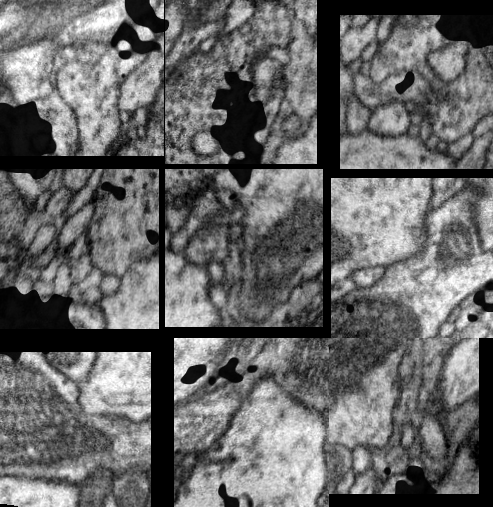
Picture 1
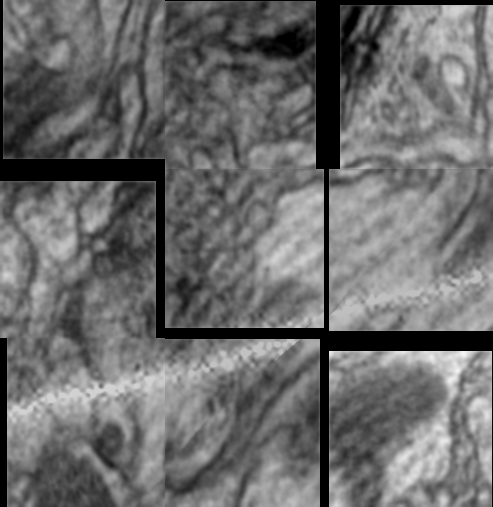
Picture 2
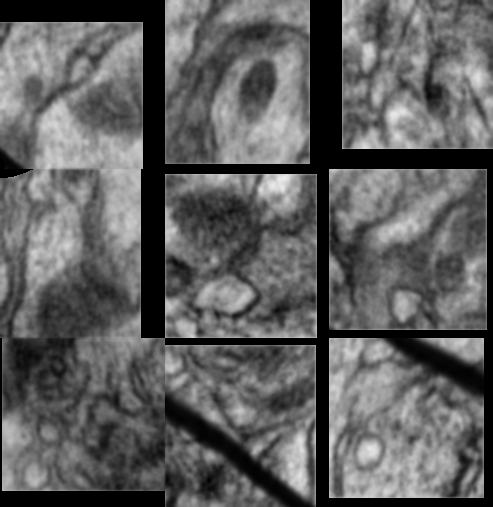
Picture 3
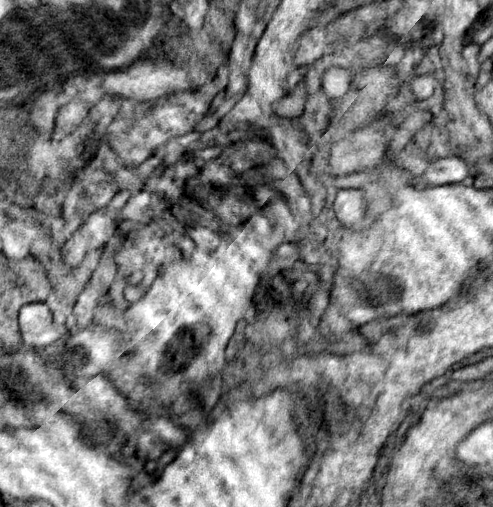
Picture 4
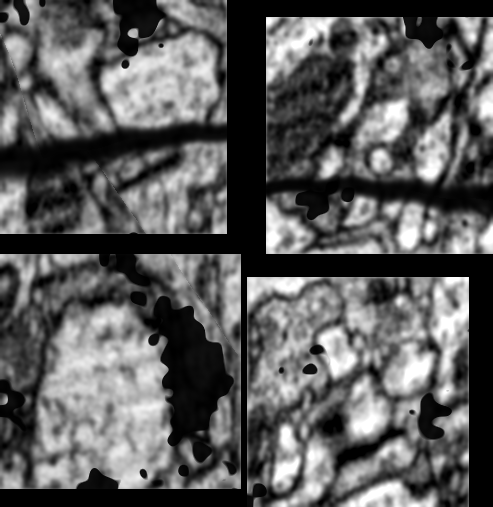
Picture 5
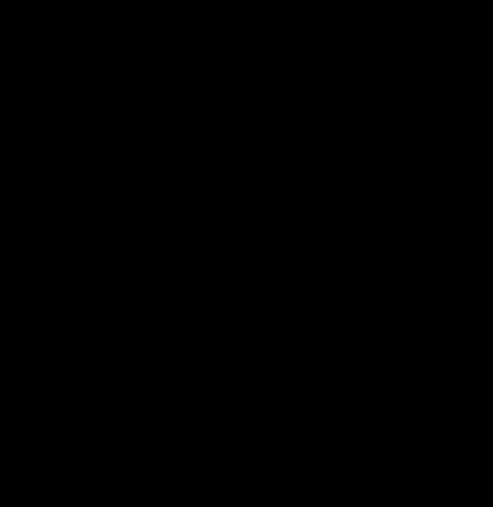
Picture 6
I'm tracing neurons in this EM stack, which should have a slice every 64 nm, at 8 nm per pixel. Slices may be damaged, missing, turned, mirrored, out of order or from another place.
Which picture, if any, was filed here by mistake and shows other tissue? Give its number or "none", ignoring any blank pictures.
none

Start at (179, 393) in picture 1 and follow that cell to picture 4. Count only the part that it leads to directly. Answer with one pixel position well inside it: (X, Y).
(196, 309)

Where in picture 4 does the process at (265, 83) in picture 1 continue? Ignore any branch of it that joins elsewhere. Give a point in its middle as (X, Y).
(289, 149)

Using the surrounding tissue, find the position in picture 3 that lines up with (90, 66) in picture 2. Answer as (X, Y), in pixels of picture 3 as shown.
(376, 293)

